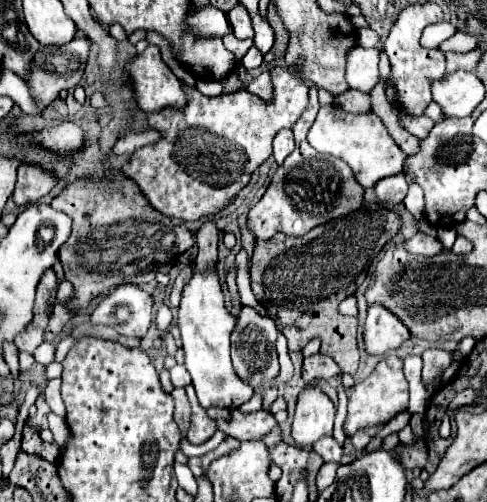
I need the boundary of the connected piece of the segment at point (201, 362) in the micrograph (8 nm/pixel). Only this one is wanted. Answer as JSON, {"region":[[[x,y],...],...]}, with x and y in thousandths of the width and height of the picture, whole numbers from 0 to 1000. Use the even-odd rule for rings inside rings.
{"region":[[[441,530],[409,542],[396,542],[396,554],[384,562],[372,586],[372,606],[363,614],[363,653],[372,661],[372,681],[380,697],[380,733],[396,753],[396,769],[417,813],[487,813],[520,789],[520,773],[495,753],[487,753],[474,709],[470,709],[470,669],[483,653],[487,633],[462,614],[458,574],[446,550]]]}

